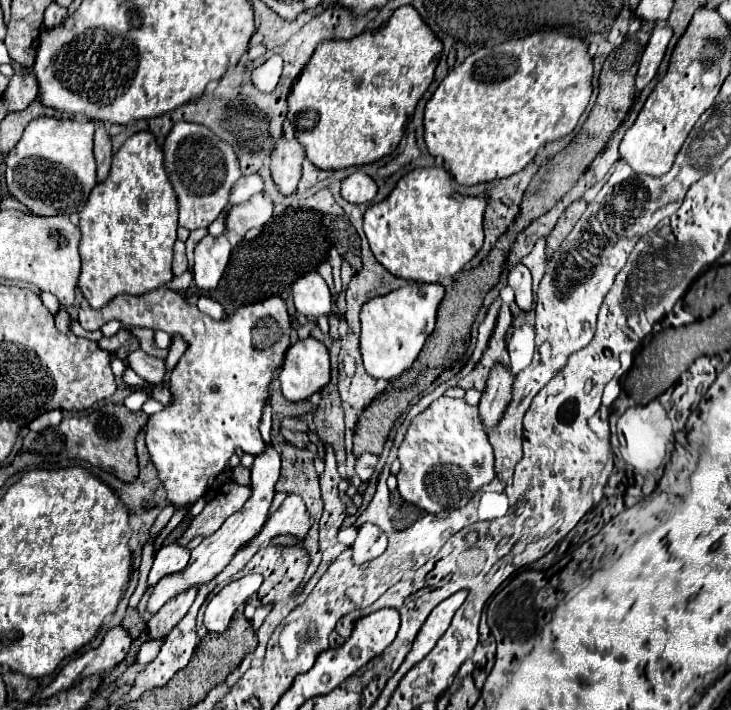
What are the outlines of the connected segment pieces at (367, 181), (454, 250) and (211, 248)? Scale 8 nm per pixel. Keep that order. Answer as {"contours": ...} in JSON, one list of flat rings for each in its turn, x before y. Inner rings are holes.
{"contours":[[[354,172,342,182,342,198,352,204,370,202,376,196,376,192,378,192,376,182,364,172]],[[414,168,412,172,408,172,406,176,402,176,396,184,396,188,390,192,390,196,374,206,370,206,364,214,364,232,366,232,366,238,370,242,370,248,372,248,372,254,376,256,376,260,388,270,392,272,394,276,400,276,400,278,406,278,406,280,418,280,418,282,438,282,442,276,454,276,466,262,470,262,476,252,482,248,484,244,484,230,482,230,482,218,484,218,484,208,486,208,486,198,484,194,476,196,476,198,470,198,470,196,454,196,452,192,452,180,448,176,448,172,444,168]],[[206,236,198,242,194,254,196,254,196,262,194,262,194,282,198,288,204,290,214,290,228,266,230,260,230,252,232,246,224,236,212,238]]]}

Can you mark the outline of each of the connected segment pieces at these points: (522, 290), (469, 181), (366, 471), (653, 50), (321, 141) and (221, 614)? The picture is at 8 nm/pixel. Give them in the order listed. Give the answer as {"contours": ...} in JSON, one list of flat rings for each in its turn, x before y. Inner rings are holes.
{"contours":[[[522,262,510,270,508,284,514,288,518,308,524,312,530,310,530,306,532,306,532,274]],[[536,32,524,40,510,40,510,42,504,42,500,46,494,46,494,48,482,48,478,52,474,52,472,56,468,56,458,68,454,68,444,80,442,84,438,86,438,90,434,92,434,96,428,100,426,104,426,112,424,112,424,142,428,146,428,152,430,156,442,156,444,158,444,164,446,168,452,172,454,180,462,186,474,186,474,184,480,184,480,182,492,182,492,180,500,180,500,178,508,178,516,172,520,172,538,152,540,146,552,142,552,140,560,140,564,136,568,136,584,108,588,106,588,100,590,100,590,94,592,94,592,58,588,56,588,50,584,46,582,40,578,38,570,38,570,36,562,36,558,32,552,32,552,34,542,34,542,32]],[[364,454,356,460,356,476,362,480,362,482,368,482,374,468,376,468,376,462,378,462,378,456,374,454]],[[656,26,652,30,650,40,644,48,644,54,640,58,638,74,636,74,636,90,638,92,642,92,642,88,656,76,670,38,672,38,672,30,668,26]],[[412,6,398,8,390,20,370,32,344,42,322,42,310,56,308,66,296,78,288,94,288,122,294,128,296,140,302,144,306,158,322,170,342,170,364,166,394,152,404,136,414,108,434,80,434,70,440,60,442,44,432,30,420,20]],[[248,574,236,582,226,584,206,606,204,612,204,626,210,632,224,632,238,610,240,604,244,604,262,584,260,574]]]}

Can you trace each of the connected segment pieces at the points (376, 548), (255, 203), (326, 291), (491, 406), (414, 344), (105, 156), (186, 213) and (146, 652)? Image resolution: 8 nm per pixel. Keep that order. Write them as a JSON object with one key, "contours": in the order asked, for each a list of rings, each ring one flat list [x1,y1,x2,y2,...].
{"contours":[[[362,524,358,528,358,538,352,544,354,564,364,564,364,562,378,558,386,550,386,544,388,544,388,540,378,526]],[[254,194,248,202,230,206,226,214,226,232,234,232,240,238,250,228,260,228,268,224,272,218,272,202,264,198,264,194]],[[308,272,292,286,294,306,304,316,326,316,332,310,330,288,318,272]],[[494,366,486,384,486,390,482,392,482,400,478,404,480,408,480,416,484,426,494,426,504,408,510,402,510,392,512,392,512,372,506,370,504,366]],[[410,284,390,294,372,298,362,306,360,350,362,350,364,370,370,376,374,376,376,380,378,378,392,380,412,366,428,334,434,330,436,308,442,296,444,296,444,288,440,284,418,284,418,286]],[[104,126,96,128,96,134,94,134,94,156,96,156,96,164,98,164,98,182,102,182,108,176,110,160,112,160,112,142,110,142,110,136,104,130]],[[176,122,164,142,164,164,178,196,180,226,188,230,208,228,228,206,230,188,240,178,238,158,224,140,194,122]],[[162,638,162,640,154,640,154,642,142,644,140,650,138,650,138,654,136,654,136,660,134,660,134,662,140,664,140,666,146,666,152,658,156,658,156,654,158,654,162,642,164,642,164,638]]]}

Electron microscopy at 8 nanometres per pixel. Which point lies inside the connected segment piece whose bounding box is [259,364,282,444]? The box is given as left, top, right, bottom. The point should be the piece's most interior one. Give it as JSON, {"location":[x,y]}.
{"location":[265,426]}

